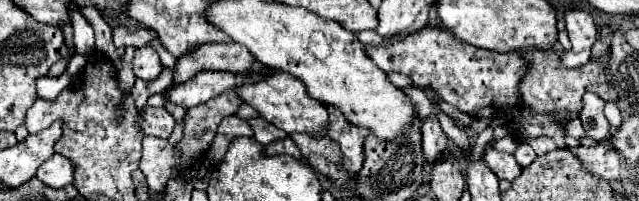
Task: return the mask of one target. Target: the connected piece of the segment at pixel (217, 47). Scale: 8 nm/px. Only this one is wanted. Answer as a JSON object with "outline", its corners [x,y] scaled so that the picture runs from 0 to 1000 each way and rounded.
{"outline":[[[335,209],[316,219],[304,269],[291,269],[279,299],[272,338],[272,418],[291,408],[310,358],[338,348],[338,358],[385,358],[397,328],[397,279],[388,239],[366,209]]]}

